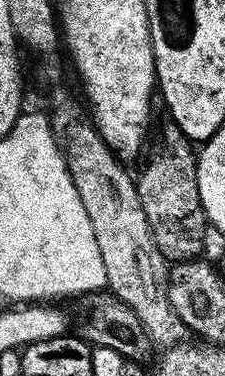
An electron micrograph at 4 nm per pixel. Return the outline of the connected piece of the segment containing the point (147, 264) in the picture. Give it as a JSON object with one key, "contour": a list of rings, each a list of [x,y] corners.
{"contour":[[[56,86],[52,90],[52,110],[50,109],[52,135],[60,143],[60,150],[66,160],[66,168],[70,172],[70,180],[74,180],[74,188],[78,188],[78,196],[82,200],[82,208],[86,208],[86,216],[90,216],[90,228],[94,228],[94,240],[98,240],[98,252],[102,252],[102,265],[106,267],[107,289],[122,300],[138,316],[142,328],[148,334],[149,343],[167,348],[187,339],[190,331],[182,324],[178,312],[170,308],[168,299],[168,271],[170,263],[163,258],[154,242],[146,215],[142,212],[142,203],[138,198],[133,175],[124,171],[125,163],[112,153],[102,136],[91,121],[80,111],[76,98],[64,86]]]}

